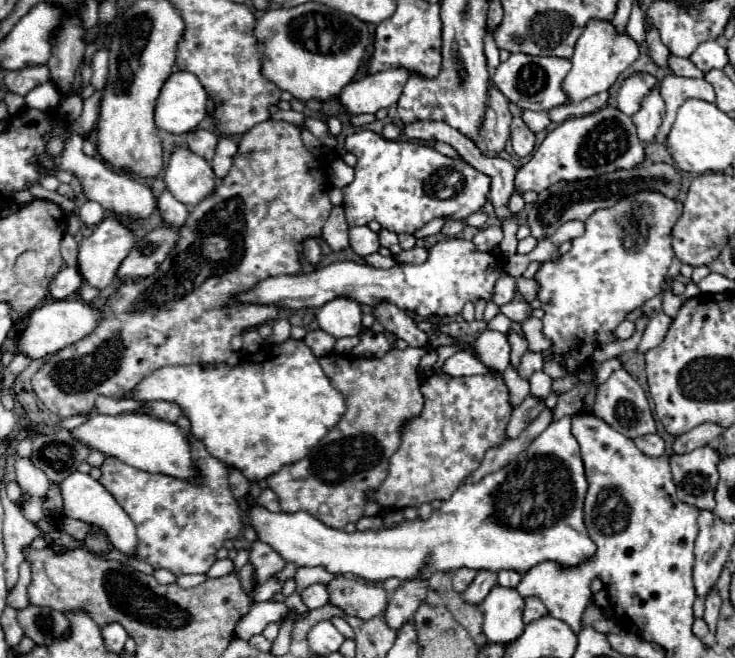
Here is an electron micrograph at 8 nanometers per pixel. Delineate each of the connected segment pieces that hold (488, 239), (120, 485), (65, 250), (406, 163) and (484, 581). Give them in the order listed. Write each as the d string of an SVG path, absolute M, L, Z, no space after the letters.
M487 226L487 228L481 228L479 234L473 238L473 242L479 246L479 250L495 250L497 248L497 242L503 240L503 230L499 226Z
M107 458L101 464L99 482L127 512L137 526L137 554L155 570L165 568L175 576L205 574L225 540L239 536L243 522L237 500L229 488L229 472L223 466L203 466L199 482L189 482L165 474L151 474Z
M65 234L61 241L61 255L67 266L77 265L77 240L71 234Z
M361 130L345 138L345 148L357 156L355 180L343 188L343 208L349 226L365 226L377 220L395 234L415 234L433 218L467 218L487 202L489 178L467 162L447 158L431 146L393 142L371 130Z
M479 570L477 578L471 582L471 586L461 596L465 598L465 602L481 604L487 598L487 594L495 588L495 584L497 584L497 574L491 574L489 570Z

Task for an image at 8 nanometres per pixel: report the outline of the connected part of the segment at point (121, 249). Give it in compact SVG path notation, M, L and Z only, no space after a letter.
M103 218L95 232L79 246L79 272L95 286L105 288L113 282L119 262L135 246L135 234L115 218Z

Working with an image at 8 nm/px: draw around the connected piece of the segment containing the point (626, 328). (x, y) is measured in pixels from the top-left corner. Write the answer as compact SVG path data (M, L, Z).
M623 320L623 322L613 330L613 336L619 338L619 340L627 340L633 332L635 332L635 324L629 322L629 320Z

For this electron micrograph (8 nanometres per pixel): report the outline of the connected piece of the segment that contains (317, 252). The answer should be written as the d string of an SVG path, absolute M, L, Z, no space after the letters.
M309 238L309 240L305 240L303 242L303 258L309 262L309 264L313 264L313 266L317 266L319 262L321 262L321 248L319 248L319 240L315 240L315 238Z

